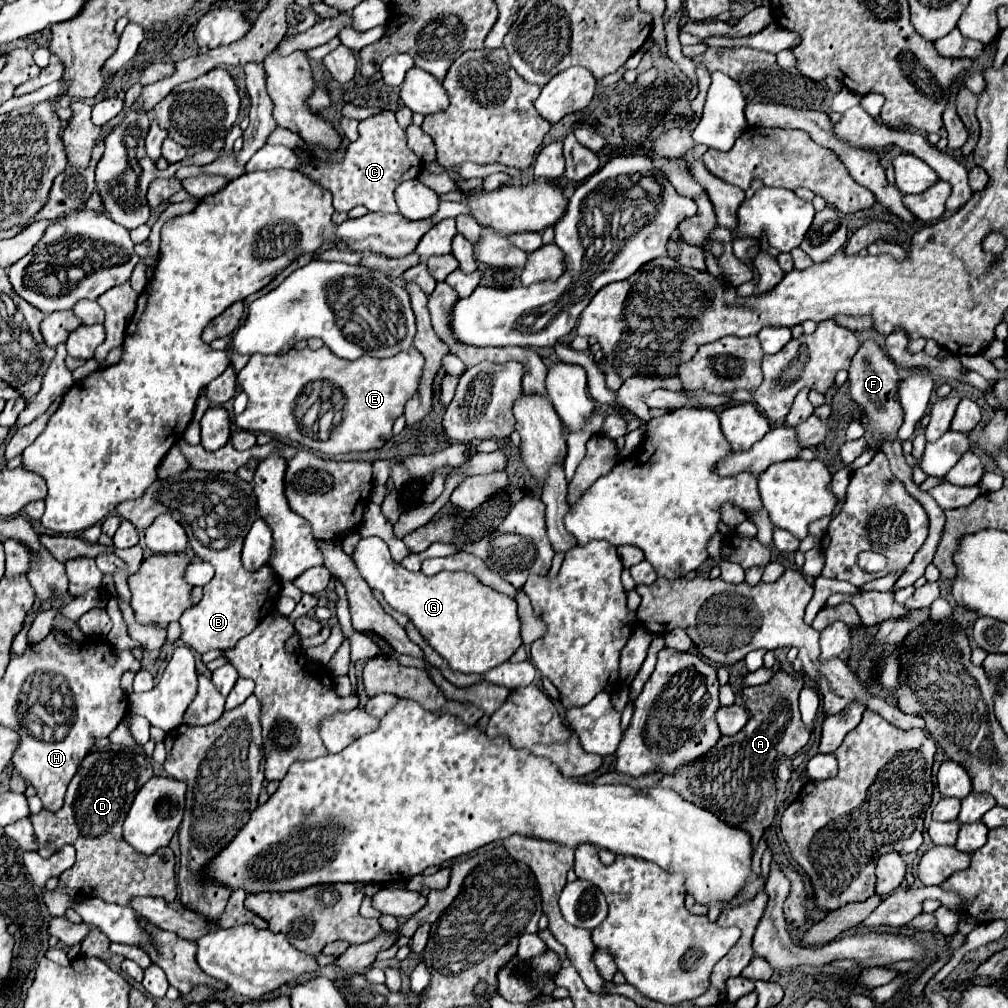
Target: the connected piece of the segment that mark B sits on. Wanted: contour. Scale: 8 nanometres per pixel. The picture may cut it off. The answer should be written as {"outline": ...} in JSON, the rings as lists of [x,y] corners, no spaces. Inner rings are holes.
{"outline":[[[187,470],[179,476],[171,476],[167,480],[157,480],[147,488],[147,492],[137,500],[127,500],[117,506],[117,514],[129,522],[133,522],[135,528],[145,530],[153,524],[153,520],[161,514],[171,514],[187,532],[189,544],[201,560],[207,560],[215,568],[215,576],[209,584],[203,586],[203,598],[199,604],[187,608],[183,616],[179,618],[181,624],[181,640],[193,648],[199,654],[205,654],[209,650],[231,650],[235,644],[251,634],[255,630],[255,624],[263,620],[263,616],[271,616],[277,608],[277,600],[281,596],[281,584],[275,576],[275,572],[265,564],[263,568],[255,572],[247,572],[241,564],[241,548],[245,534],[249,532],[251,524],[257,520],[257,508],[255,508],[255,492],[249,482],[243,482],[237,478],[237,474],[209,474],[201,470]]]}

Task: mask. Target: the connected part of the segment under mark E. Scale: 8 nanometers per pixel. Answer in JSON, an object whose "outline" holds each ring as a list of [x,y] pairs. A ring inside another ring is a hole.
{"outline":[[[325,346],[319,350],[293,348],[283,356],[253,356],[237,374],[237,386],[249,400],[235,424],[241,430],[271,434],[277,440],[295,442],[325,456],[375,450],[393,436],[393,422],[403,414],[407,400],[419,388],[423,364],[425,358],[415,348],[383,360],[361,356],[355,362],[337,358]],[[323,384],[335,388],[335,396],[331,392],[325,394],[321,390]],[[325,404],[329,404],[329,410],[337,408],[329,432],[321,432],[317,424]]]}

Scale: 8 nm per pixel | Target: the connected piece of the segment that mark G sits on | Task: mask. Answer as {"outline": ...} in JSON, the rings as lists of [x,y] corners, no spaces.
{"outline":[[[379,536],[363,538],[357,544],[353,560],[367,584],[379,590],[397,612],[409,616],[423,640],[455,672],[485,674],[507,662],[523,644],[517,602],[485,586],[475,574],[439,572],[427,576],[423,572],[409,572],[391,558],[387,544]]]}

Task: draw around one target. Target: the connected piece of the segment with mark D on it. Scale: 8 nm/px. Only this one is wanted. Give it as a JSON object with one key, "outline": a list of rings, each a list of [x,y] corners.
{"outline":[[[95,750],[85,756],[81,762],[77,774],[73,776],[67,794],[65,804],[57,812],[41,810],[37,816],[31,816],[35,836],[39,842],[39,854],[41,856],[53,856],[63,848],[65,844],[75,846],[77,850],[77,862],[73,868],[65,870],[61,874],[61,884],[81,892],[83,896],[97,896],[101,900],[109,900],[115,904],[129,906],[133,898],[139,896],[155,896],[165,898],[167,902],[173,902],[177,898],[177,882],[175,882],[175,856],[171,848],[159,848],[151,858],[137,854],[123,838],[121,838],[121,824],[127,816],[127,810],[137,794],[137,790],[143,786],[143,756],[131,754],[125,750]]]}

